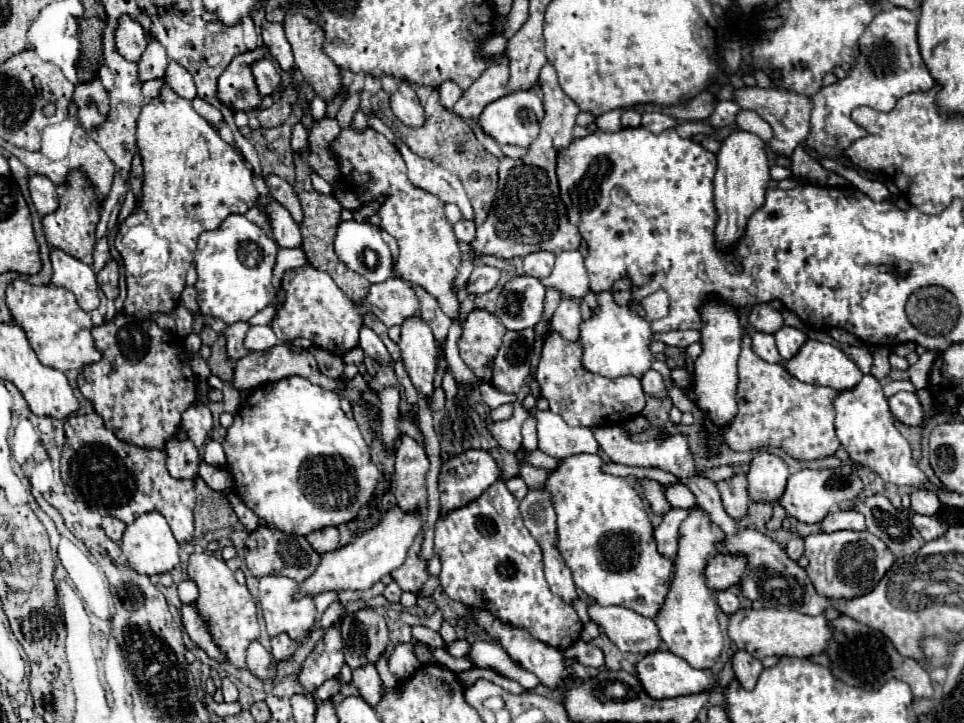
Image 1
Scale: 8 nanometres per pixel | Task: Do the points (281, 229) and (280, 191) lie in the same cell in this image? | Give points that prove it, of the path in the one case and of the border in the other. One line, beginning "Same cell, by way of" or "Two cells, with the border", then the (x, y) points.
Two cells, with the border (270, 197), (284, 206), (299, 225)

